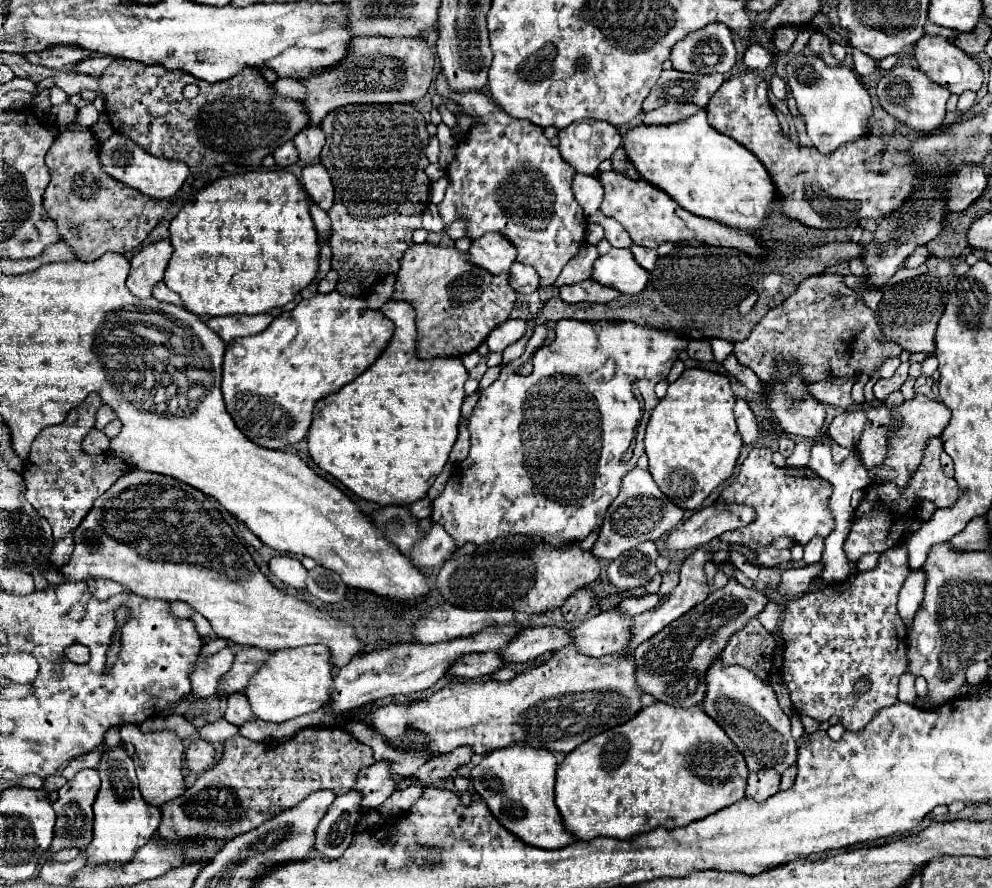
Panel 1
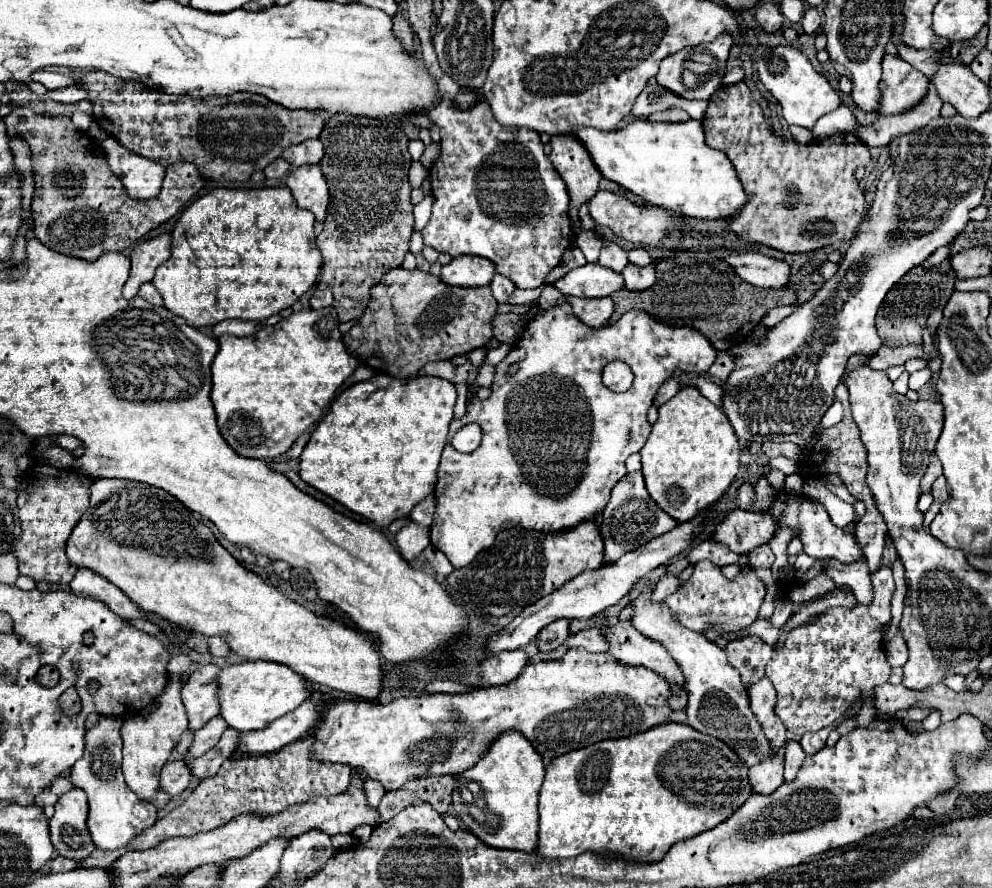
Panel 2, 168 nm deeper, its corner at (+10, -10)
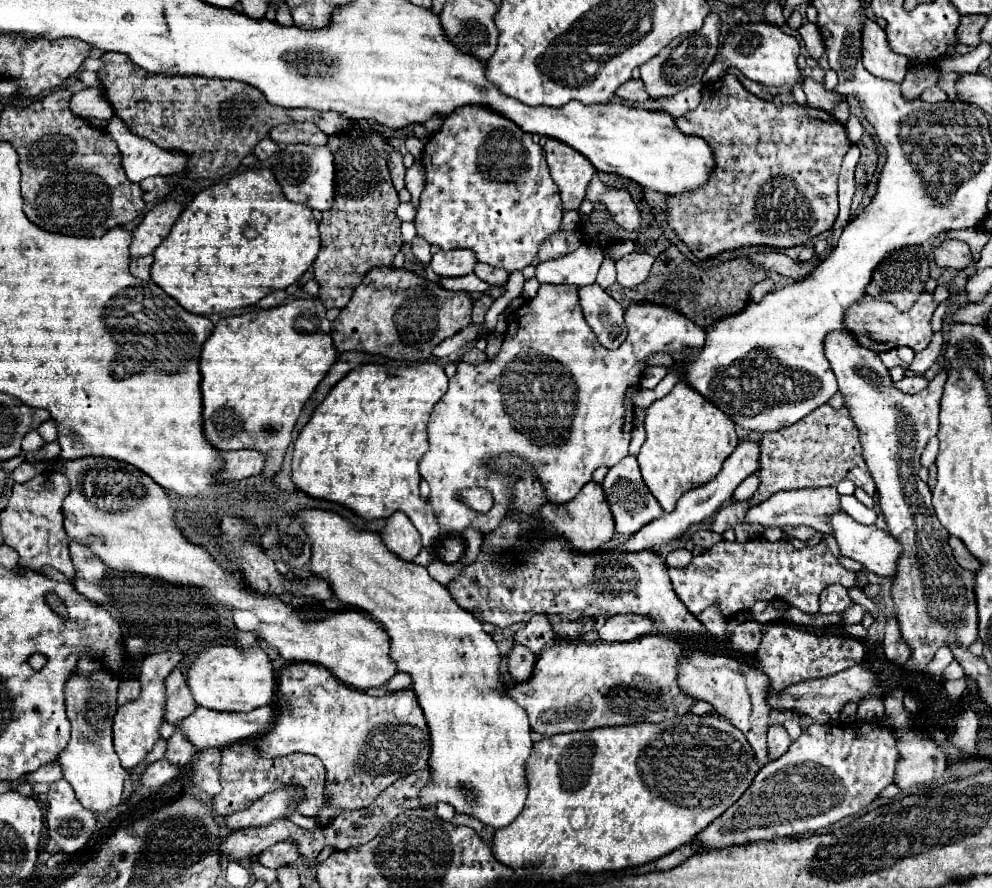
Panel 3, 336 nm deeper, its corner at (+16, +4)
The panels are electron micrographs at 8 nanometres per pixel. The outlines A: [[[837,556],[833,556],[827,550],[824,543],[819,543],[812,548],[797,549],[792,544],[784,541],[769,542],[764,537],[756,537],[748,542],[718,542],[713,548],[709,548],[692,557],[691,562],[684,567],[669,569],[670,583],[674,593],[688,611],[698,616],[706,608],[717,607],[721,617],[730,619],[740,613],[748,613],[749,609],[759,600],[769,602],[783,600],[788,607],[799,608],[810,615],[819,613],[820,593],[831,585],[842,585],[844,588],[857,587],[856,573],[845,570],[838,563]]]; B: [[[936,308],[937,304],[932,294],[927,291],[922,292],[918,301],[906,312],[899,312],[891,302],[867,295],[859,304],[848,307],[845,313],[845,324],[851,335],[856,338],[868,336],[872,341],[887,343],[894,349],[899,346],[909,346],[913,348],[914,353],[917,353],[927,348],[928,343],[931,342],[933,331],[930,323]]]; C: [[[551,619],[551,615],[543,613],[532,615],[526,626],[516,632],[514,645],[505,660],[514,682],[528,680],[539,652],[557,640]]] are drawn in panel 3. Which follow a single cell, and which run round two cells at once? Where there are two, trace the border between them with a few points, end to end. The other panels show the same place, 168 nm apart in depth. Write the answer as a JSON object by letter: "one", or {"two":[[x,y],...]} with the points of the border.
{"A":"one","B":"one","C":{"two":[[514,643],[522,643],[536,655]]}}

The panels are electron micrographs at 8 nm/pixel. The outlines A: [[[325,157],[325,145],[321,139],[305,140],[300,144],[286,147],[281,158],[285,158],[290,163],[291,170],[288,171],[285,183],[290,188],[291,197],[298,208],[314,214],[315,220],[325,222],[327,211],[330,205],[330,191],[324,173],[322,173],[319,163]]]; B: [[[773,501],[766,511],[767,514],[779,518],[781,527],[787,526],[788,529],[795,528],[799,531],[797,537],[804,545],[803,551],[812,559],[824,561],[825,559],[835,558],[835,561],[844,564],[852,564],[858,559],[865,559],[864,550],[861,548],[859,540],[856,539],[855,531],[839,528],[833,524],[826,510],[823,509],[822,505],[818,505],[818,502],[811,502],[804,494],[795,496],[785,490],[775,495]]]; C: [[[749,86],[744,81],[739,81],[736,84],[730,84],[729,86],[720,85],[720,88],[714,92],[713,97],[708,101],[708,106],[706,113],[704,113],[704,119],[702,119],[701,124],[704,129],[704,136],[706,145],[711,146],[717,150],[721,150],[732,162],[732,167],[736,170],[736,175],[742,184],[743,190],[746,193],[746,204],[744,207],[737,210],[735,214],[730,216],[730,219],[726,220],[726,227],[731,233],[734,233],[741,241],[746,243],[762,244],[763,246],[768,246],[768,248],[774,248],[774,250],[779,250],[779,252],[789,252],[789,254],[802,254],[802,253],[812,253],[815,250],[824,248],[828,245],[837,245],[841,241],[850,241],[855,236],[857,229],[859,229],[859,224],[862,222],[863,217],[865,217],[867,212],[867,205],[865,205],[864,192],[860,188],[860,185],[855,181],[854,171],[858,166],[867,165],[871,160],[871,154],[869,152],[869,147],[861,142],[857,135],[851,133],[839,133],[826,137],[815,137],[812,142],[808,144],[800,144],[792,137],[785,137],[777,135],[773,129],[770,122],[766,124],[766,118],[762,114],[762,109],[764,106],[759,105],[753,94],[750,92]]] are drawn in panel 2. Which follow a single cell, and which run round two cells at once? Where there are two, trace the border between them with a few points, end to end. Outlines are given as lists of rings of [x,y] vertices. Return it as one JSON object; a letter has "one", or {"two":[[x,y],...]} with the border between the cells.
{"A":{"two":[[318,164],[308,163],[291,168]]},"B":"one","C":"one"}

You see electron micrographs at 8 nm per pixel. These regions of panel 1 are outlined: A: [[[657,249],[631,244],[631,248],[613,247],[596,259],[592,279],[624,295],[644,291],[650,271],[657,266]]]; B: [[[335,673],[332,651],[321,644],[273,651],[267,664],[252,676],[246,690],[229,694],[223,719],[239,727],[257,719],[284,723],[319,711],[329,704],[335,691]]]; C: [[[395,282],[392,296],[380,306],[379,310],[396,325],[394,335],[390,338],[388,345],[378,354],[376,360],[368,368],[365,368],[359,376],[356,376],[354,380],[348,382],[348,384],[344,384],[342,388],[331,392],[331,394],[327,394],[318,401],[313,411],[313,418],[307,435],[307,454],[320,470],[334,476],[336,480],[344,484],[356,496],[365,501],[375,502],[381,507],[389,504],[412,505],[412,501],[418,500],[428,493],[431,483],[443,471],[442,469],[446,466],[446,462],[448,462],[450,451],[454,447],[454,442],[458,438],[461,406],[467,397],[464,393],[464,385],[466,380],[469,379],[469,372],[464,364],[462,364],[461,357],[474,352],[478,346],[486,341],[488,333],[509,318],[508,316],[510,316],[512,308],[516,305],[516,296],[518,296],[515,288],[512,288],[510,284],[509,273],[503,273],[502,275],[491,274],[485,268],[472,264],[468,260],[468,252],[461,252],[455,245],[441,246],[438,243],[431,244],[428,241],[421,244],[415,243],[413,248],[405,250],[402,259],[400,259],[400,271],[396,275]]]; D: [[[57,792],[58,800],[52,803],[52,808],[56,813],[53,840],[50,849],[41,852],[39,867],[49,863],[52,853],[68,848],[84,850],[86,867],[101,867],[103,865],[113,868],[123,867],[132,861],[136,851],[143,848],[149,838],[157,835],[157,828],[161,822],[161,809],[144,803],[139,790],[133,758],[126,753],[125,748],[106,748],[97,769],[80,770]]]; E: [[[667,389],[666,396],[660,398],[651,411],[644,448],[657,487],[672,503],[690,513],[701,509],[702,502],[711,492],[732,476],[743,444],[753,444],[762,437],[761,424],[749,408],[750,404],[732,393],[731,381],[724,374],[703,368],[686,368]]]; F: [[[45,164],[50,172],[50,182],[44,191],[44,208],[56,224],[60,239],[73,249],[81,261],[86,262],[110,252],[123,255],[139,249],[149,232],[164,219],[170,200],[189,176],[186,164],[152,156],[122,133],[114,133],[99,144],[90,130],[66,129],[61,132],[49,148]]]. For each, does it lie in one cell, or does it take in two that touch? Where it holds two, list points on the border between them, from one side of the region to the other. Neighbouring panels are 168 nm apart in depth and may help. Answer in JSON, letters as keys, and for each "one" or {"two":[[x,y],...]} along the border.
{"A":{"two":[[631,248],[633,257],[649,272]]},"B":{"two":[[243,690],[251,711],[257,718]]},"C":{"two":[[390,297],[407,299],[411,303],[415,312],[415,346],[420,357],[460,357]]},"D":{"two":[[97,769],[100,786],[92,805],[92,836],[83,849]]},"E":{"two":[[737,398],[732,412],[737,432],[743,443]]},"F":{"two":[[100,144],[98,163],[110,176],[153,199],[169,200]]}}

